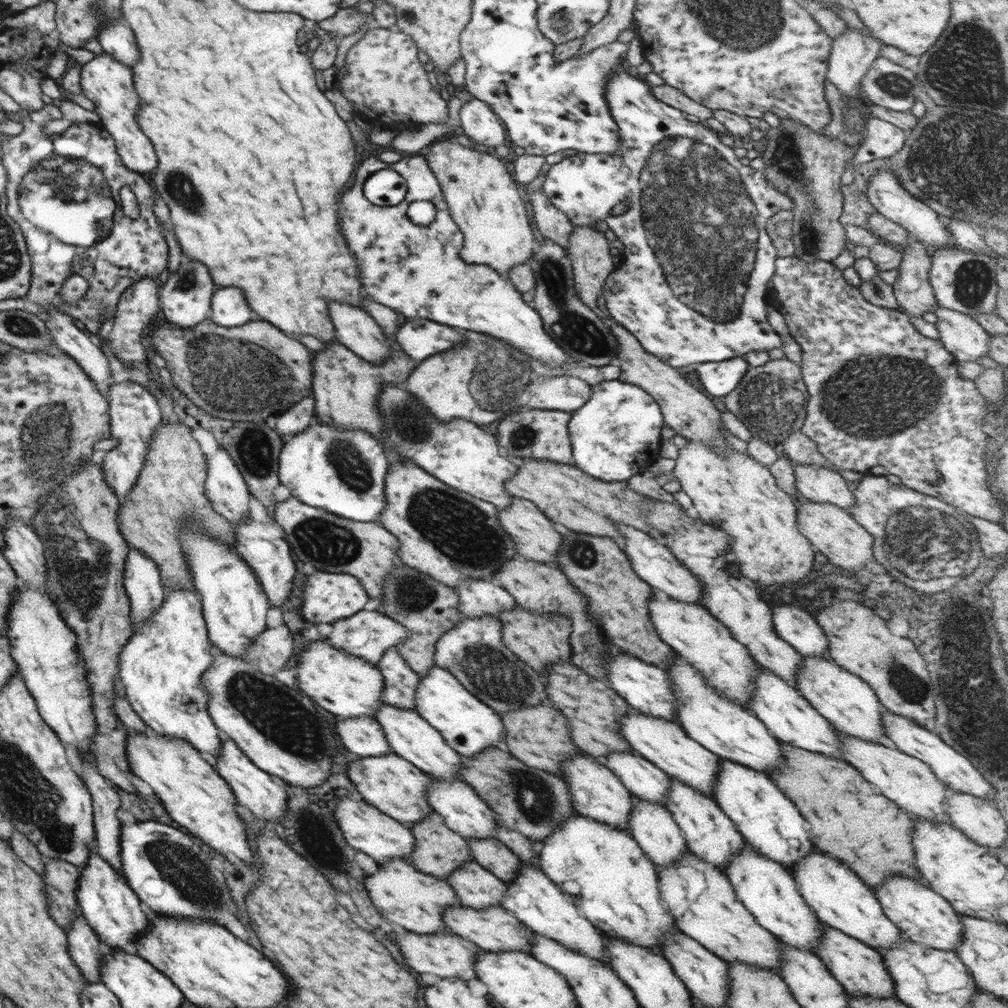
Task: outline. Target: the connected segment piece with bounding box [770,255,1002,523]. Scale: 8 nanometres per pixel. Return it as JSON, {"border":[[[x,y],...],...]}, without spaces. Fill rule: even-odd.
{"border":[[[778,257],[775,262],[775,273],[770,282],[775,291],[775,306],[785,316],[790,334],[801,346],[801,373],[809,395],[806,401],[806,420],[800,428],[810,440],[816,443],[818,452],[834,467],[834,469],[852,470],[873,476],[888,477],[889,475],[900,478],[901,483],[912,490],[934,496],[954,506],[963,514],[975,516],[984,520],[1002,522],[1002,510],[998,506],[998,499],[992,494],[992,486],[988,485],[989,474],[986,472],[986,449],[993,446],[994,439],[983,432],[983,420],[993,418],[993,409],[981,395],[973,380],[963,379],[956,371],[958,361],[948,352],[939,339],[926,338],[923,332],[918,331],[910,324],[910,315],[899,309],[889,309],[876,306],[868,302],[858,287],[847,283],[843,271],[831,261],[815,260],[807,263],[800,257]]]}

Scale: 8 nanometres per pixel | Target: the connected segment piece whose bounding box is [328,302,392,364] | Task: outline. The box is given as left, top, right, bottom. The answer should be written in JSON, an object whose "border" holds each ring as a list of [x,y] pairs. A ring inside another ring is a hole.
{"border":[[[330,302],[328,310],[339,343],[374,364],[381,363],[391,355],[392,348],[386,341],[381,326],[364,310],[344,302]]]}

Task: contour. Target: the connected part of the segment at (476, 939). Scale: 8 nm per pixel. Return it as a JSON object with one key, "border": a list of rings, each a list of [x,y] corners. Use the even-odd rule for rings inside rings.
{"border":[[[490,906],[486,910],[474,910],[470,907],[448,908],[442,919],[446,923],[445,928],[454,935],[461,936],[476,947],[488,952],[524,952],[531,955],[532,943],[530,943],[532,929],[526,927],[512,912],[506,911],[501,906]]]}

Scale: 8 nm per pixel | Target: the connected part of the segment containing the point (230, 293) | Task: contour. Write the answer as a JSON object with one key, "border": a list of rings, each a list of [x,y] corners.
{"border":[[[219,287],[211,298],[213,323],[226,328],[239,327],[252,320],[252,310],[240,288]]]}

